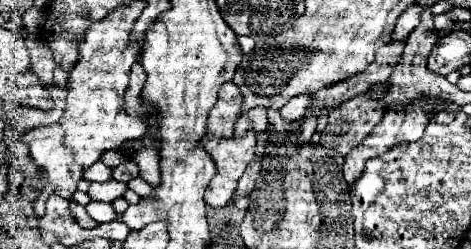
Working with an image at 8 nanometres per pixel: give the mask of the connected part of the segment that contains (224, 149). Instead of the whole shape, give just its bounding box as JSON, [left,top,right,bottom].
[204,130,256,208]

